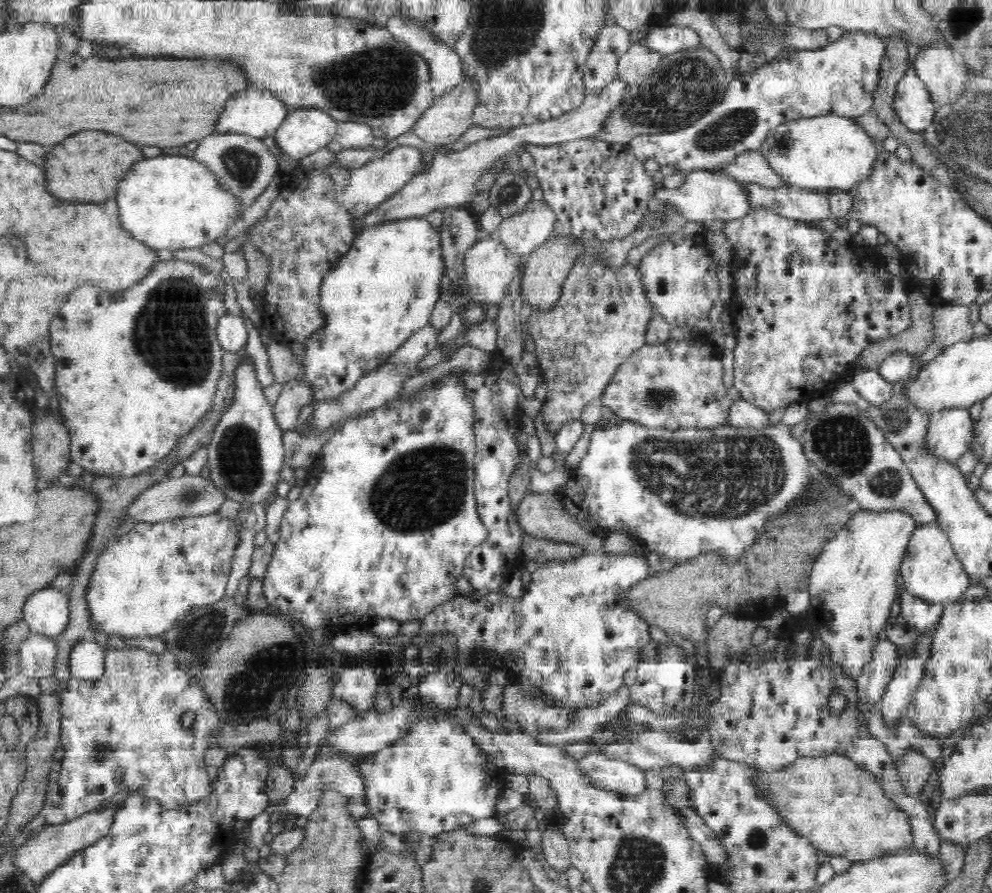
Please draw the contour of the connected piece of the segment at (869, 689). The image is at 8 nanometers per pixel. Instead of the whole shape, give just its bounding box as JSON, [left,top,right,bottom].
[857,639,903,713]

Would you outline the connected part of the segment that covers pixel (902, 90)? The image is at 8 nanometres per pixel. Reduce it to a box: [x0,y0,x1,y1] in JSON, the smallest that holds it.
[894,66,937,133]

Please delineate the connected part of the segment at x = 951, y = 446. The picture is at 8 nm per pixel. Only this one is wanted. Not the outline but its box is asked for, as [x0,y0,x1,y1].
[928,407,976,462]

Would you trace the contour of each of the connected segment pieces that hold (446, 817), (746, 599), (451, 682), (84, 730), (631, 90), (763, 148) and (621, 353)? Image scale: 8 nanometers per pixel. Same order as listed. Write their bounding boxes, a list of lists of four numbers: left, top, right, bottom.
[[360,719,506,837],[629,463,857,646],[416,672,463,708],[39,644,220,824],[588,44,729,145],[757,115,881,192],[528,253,653,440]]

